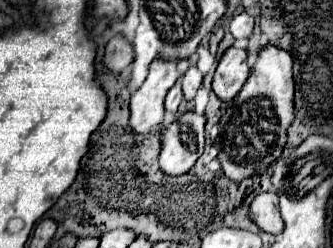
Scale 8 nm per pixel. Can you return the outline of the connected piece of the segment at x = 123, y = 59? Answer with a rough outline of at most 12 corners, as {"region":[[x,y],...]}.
{"region":[[123,35],[107,43],[101,65],[119,75],[131,65],[131,43]]}

